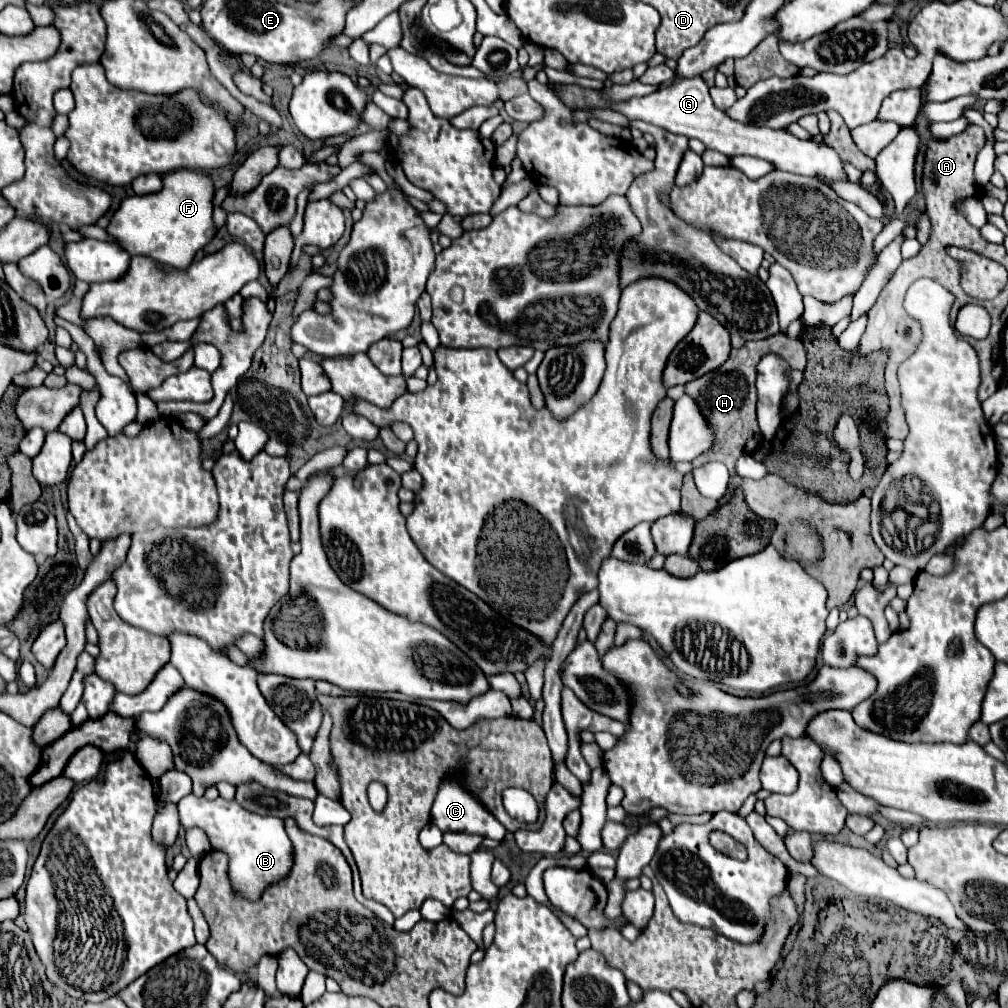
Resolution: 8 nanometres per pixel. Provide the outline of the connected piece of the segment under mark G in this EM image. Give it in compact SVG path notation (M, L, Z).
M701 76L681 79L666 88L660 88L654 94L648 94L642 98L630 98L610 108L622 112L628 120L634 120L634 118L646 120L650 124L670 130L672 134L682 134L686 138L698 138L700 142L704 142L706 148L718 150L726 156L738 156L738 154L756 156L756 158L770 162L776 170L822 178L826 182L846 182L848 180L844 162L840 160L834 148L830 148L822 140L820 142L800 140L786 128L768 128L768 126L758 126L750 122L744 124L744 122L730 118L728 114L724 114L724 110L714 106L710 98L709 87Z

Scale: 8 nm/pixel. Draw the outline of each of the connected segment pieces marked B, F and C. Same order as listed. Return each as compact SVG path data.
M194 794L178 802L180 824L184 830L200 828L206 832L212 850L228 856L228 880L238 898L256 902L266 888L284 880L294 866L294 846L286 834L284 820L276 816L262 816L242 808L236 800L206 800Z
M174 170L164 176L164 188L156 194L128 196L112 214L106 232L130 256L152 258L158 266L186 270L196 252L204 248L216 234L212 222L212 180L192 170Z
M448 778L442 782L432 806L432 822L442 832L478 834L498 842L506 832L506 828L460 786L458 778Z

